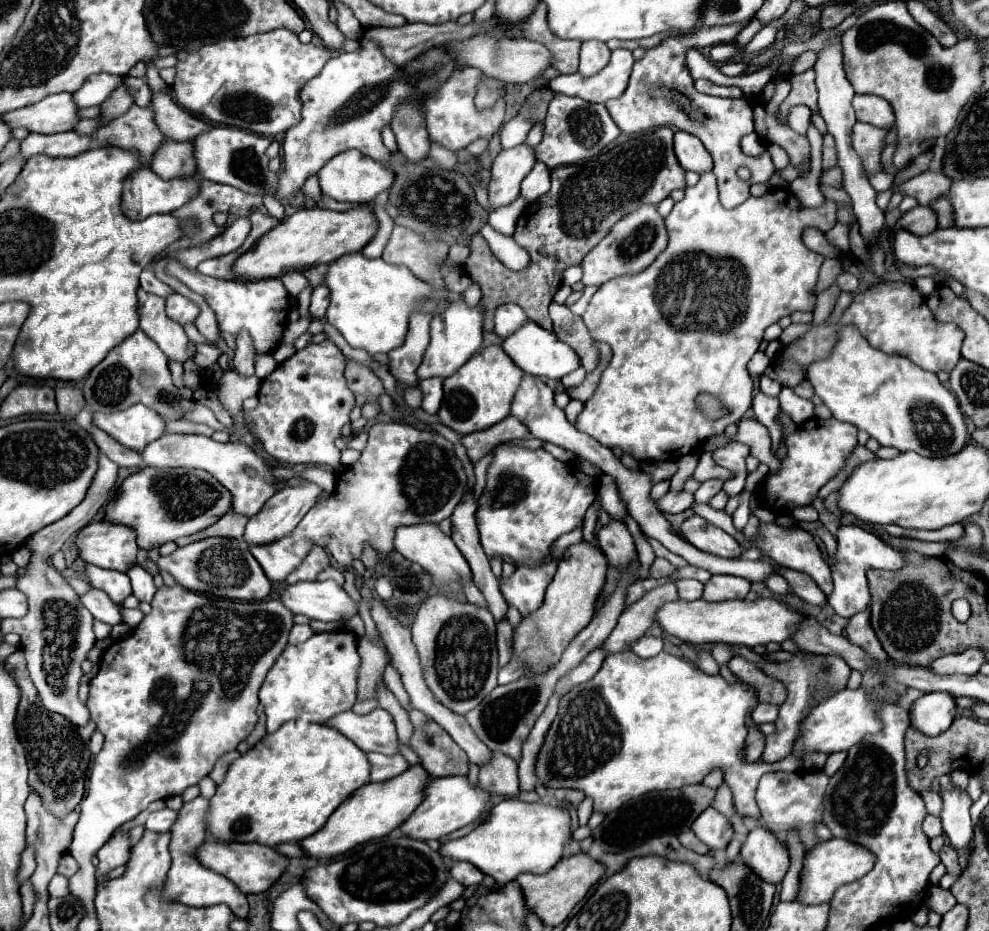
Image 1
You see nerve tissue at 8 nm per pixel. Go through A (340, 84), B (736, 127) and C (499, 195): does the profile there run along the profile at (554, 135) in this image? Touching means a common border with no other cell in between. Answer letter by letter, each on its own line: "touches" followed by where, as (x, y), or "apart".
A: apart
B: touches (612, 117)
C: touches (534, 154)

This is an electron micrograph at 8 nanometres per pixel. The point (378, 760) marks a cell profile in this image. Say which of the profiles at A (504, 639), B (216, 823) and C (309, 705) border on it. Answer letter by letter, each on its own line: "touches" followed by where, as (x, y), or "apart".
A: apart
B: touches (369, 767)
C: apart

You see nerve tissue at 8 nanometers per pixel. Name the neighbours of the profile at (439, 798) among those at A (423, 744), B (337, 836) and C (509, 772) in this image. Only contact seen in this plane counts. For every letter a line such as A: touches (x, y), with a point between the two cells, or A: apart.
A: touches (449, 775)
B: touches (417, 806)
C: touches (486, 790)

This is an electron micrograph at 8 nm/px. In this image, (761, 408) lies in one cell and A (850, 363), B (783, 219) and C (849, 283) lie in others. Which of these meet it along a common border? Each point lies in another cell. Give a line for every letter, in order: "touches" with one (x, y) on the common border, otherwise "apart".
A: apart
B: touches (751, 402)
C: apart

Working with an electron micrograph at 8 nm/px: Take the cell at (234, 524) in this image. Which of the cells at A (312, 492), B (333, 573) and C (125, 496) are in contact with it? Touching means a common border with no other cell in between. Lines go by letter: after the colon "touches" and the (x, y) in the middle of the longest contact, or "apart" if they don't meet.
A: touches (244, 527)
B: apart
C: touches (203, 528)

